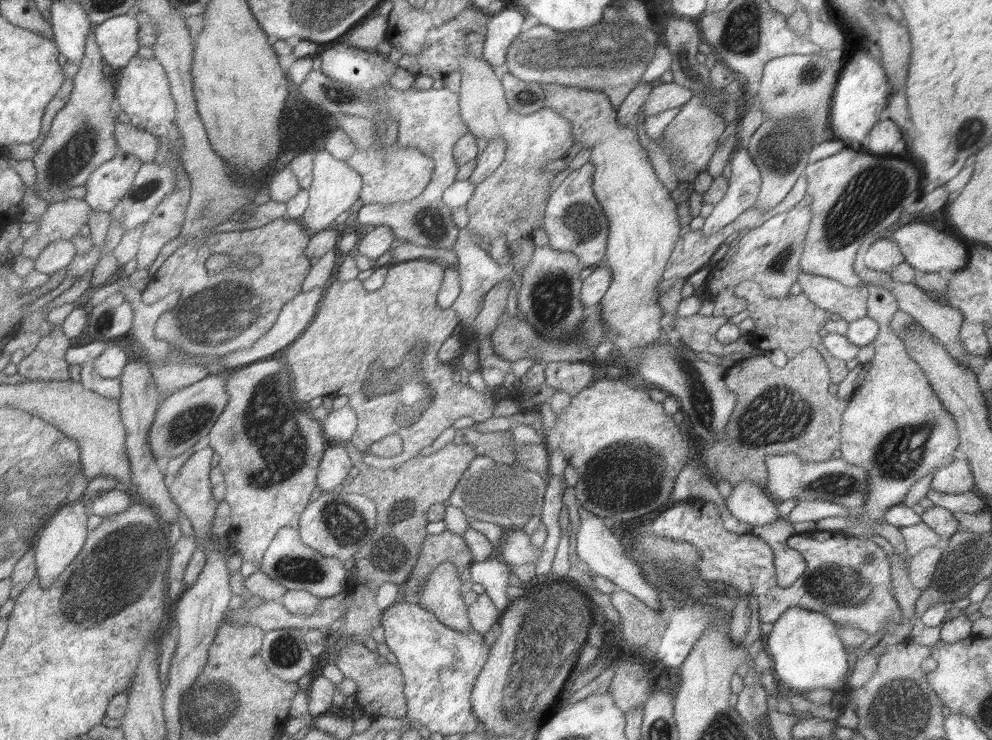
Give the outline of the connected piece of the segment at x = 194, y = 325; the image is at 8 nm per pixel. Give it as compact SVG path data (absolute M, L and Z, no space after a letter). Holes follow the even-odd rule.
M279 218L255 230L211 234L209 248L197 244L179 246L141 292L141 304L157 304L167 294L181 294L181 302L177 302L169 314L157 318L157 340L165 340L183 354L199 358L223 358L253 348L255 342L273 328L287 302L301 294L303 278L311 270L309 256L305 256L311 236L313 234L301 224L301 220ZM209 254L225 254L231 262L221 272L209 274L205 270ZM247 256L259 258L259 264L253 270L237 266L237 260Z

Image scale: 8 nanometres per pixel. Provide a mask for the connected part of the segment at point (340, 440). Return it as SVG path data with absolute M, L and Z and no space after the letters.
M345 404L339 410L333 410L325 420L321 420L323 436L329 444L347 444L357 432L357 412Z

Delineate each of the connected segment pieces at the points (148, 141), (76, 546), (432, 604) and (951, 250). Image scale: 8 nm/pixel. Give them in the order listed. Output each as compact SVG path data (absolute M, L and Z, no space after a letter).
M115 120L115 144L117 144L117 150L119 152L127 152L127 154L133 154L137 156L143 164L149 164L151 158L155 158L157 154L157 142L159 138L145 132L145 130L139 130L135 126L131 126L129 122L117 122Z
M81 500L71 502L67 506L61 506L45 524L43 530L39 530L35 542L33 542L33 550L35 550L35 566L37 566L37 576L39 576L39 586L41 588L49 588L53 586L53 582L59 578L59 574L77 558L77 554L81 552L85 540L87 540L87 508Z
M441 562L425 576L417 594L413 596L413 602L435 614L441 624L453 630L469 632L469 606L463 604L461 596L463 594L457 566L451 562Z
M919 222L905 224L891 234L891 240L895 240L899 244L901 254L905 256L905 262L909 262L915 272L951 276L953 272L963 270L969 262L969 250L965 250L965 246L959 240L955 240L943 232L937 232L937 228L927 226L927 224L919 224Z

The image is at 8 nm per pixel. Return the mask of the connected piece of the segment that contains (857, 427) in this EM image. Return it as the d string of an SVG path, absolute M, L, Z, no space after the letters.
M867 286L867 290L869 290L869 294L867 294L867 318L871 318L871 320L875 320L879 324L879 334L877 334L877 338L873 342L875 356L869 360L871 368L867 370L867 376L863 378L859 388L849 398L847 408L843 412L841 446L839 446L841 460L845 464L861 466L869 474L869 496L867 496L867 502L865 502L865 510L859 514L863 524L847 530L853 536L873 534L873 530L867 528L869 522L871 520L883 520L883 514L891 506L901 504L905 500L909 488L917 480L927 476L929 472L937 470L941 460L949 458L957 450L957 444L959 444L959 432L957 432L955 420L945 410L945 406L941 404L937 394L933 394L931 384L923 376L923 368L905 350L905 340L901 340L899 336L895 336L889 330L889 324L891 324L895 312L899 310L895 296L889 290L879 288L879 286Z

